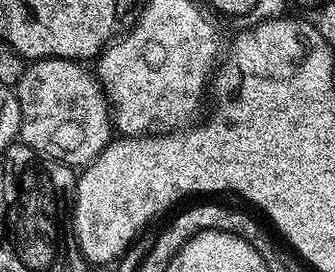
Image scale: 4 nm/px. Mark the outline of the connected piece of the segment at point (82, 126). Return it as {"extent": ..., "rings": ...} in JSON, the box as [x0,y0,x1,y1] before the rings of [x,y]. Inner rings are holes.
{"extent":[16,58,112,166],"rings":[[[57,58],[27,63],[16,86],[20,102],[20,140],[38,155],[62,164],[85,166],[110,143],[112,109],[102,83],[86,67],[76,60]]]}

